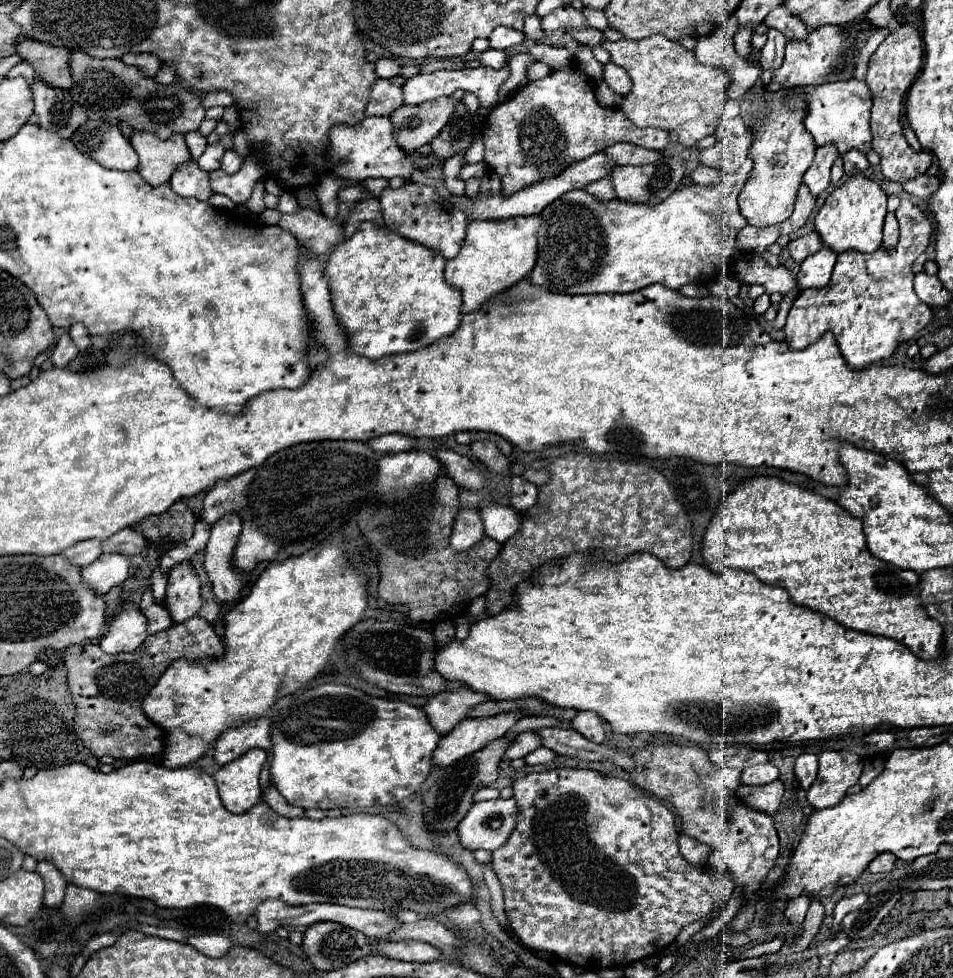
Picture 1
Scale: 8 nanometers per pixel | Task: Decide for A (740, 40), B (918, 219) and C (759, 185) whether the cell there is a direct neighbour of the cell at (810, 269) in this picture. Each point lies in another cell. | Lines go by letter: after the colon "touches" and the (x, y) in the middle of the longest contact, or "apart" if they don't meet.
A: apart
B: touches (829, 279)
C: apart

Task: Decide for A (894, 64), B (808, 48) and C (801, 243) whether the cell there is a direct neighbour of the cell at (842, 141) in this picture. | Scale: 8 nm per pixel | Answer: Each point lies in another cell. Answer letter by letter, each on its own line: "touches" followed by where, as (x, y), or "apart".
A: touches (870, 113)
B: touches (819, 83)
C: apart

